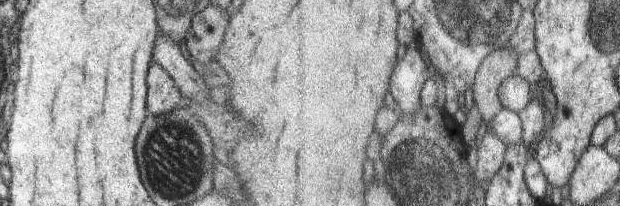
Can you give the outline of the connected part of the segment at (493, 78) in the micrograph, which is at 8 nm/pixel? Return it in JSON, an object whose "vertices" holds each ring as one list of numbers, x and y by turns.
{"vertices":[[508,47,486,59,474,86,474,100,484,121,493,123,505,108,501,101,501,86,505,80,517,74,519,54]]}

